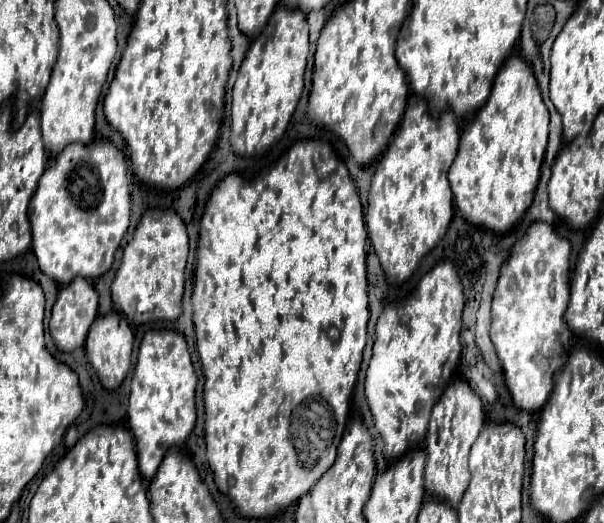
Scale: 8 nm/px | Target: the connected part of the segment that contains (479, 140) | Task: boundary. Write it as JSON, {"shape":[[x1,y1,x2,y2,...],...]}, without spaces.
{"shape":[[513,55,507,59,487,103,467,121,459,153,449,169,449,183,459,213,493,233,513,229,529,209,549,139,549,111,531,67]]}

